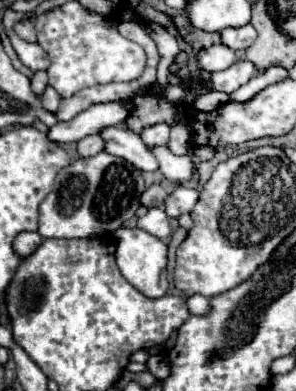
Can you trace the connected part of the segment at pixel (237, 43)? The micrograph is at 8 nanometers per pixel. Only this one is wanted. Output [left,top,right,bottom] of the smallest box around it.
[222,24,256,50]

